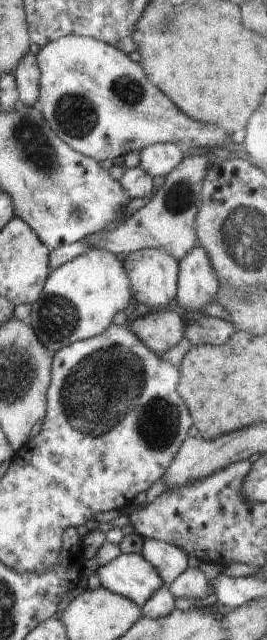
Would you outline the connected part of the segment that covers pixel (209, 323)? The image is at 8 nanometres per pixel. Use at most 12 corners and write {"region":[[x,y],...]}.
{"region":[[201,316],[184,336],[193,346],[222,345],[236,328],[229,320]]}

